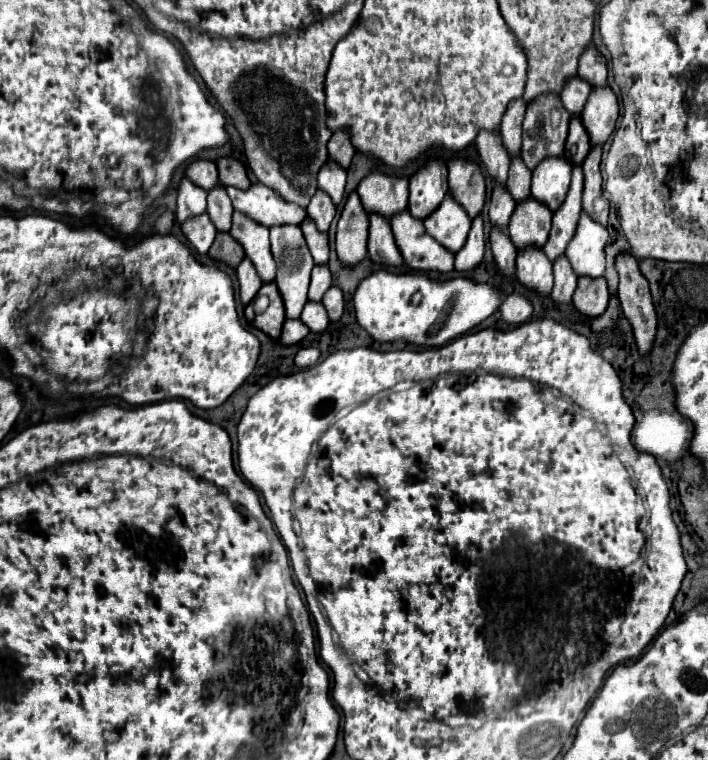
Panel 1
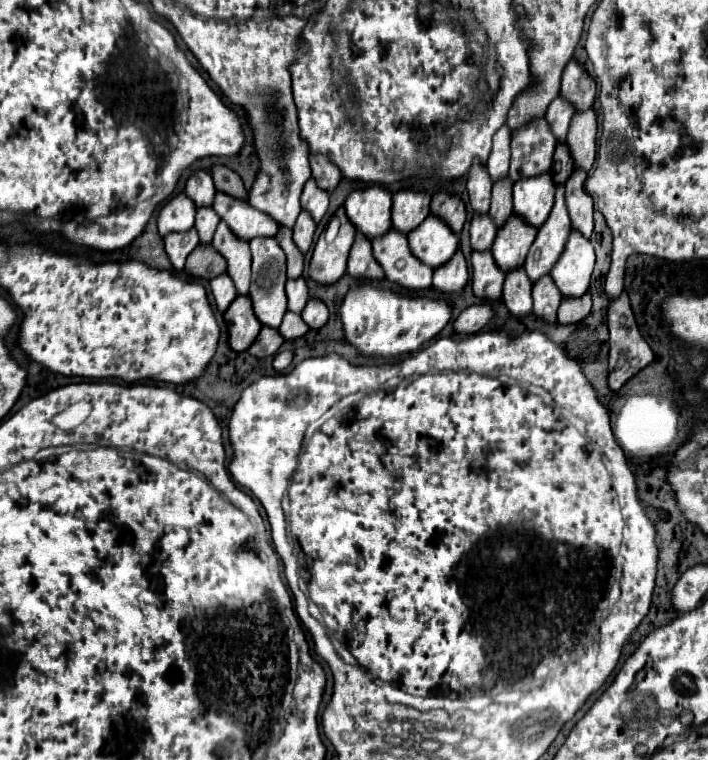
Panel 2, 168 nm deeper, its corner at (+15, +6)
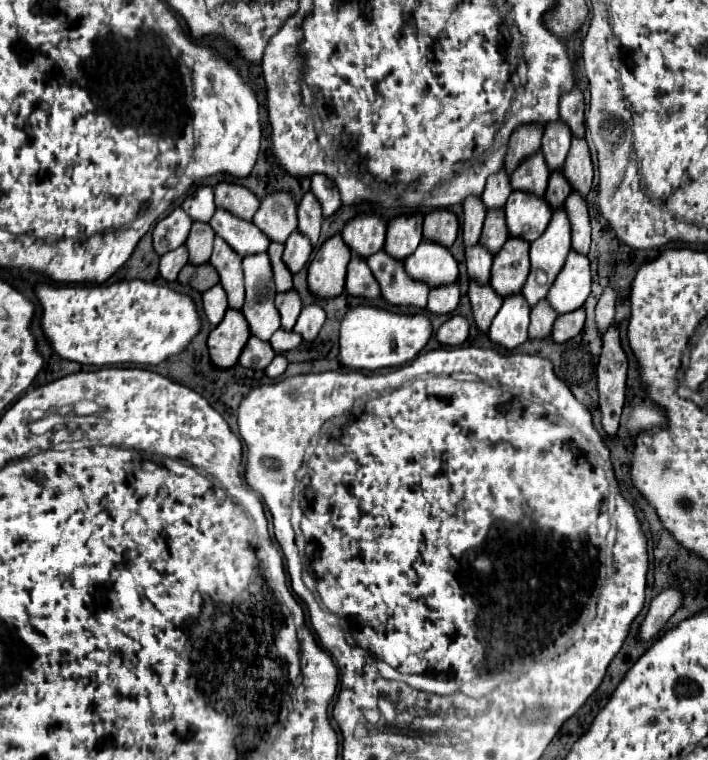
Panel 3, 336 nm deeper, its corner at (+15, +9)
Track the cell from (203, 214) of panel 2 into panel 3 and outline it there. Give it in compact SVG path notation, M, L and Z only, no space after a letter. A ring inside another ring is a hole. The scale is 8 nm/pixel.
M193 223L191 233L185 241L191 265L203 265L209 261L213 251L213 239L213 229L207 223Z

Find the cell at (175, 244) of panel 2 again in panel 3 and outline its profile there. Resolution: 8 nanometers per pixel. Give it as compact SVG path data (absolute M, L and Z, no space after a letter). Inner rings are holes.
M185 247L175 249L165 253L165 257L161 257L159 261L159 275L165 281L175 281L179 271L183 269L183 265L187 265L187 255L185 255Z

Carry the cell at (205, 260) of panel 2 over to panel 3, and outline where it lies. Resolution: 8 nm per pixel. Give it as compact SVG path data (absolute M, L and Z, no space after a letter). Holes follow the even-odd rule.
M209 263L201 265L201 267L193 267L193 265L185 265L179 273L179 283L181 285L189 285L191 289L205 293L207 289L215 287L219 283L217 273L213 271L213 267L209 267Z

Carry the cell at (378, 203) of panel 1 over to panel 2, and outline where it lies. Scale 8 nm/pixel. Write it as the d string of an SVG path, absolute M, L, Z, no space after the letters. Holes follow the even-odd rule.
M379 184L349 192L345 210L357 232L367 238L375 238L391 228L391 192Z

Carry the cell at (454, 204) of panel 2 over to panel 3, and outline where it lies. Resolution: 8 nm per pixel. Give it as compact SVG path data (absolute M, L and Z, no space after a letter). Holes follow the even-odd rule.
M437 209L425 217L423 223L423 239L439 243L443 247L451 247L457 239L459 223L451 211Z

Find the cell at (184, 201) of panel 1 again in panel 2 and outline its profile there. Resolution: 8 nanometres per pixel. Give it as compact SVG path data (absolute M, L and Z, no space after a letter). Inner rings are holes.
M179 192L173 196L159 212L157 224L159 224L159 234L165 236L169 232L185 232L193 226L195 222L195 210L197 206L185 192Z

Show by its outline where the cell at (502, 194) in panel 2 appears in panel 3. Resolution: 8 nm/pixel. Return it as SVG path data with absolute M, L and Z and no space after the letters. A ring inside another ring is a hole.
M497 211L497 215L487 215L479 243L483 247L487 247L487 251L491 255L497 255L497 251L501 251L501 247L505 245L507 239L509 239L509 235L507 235L503 211Z

